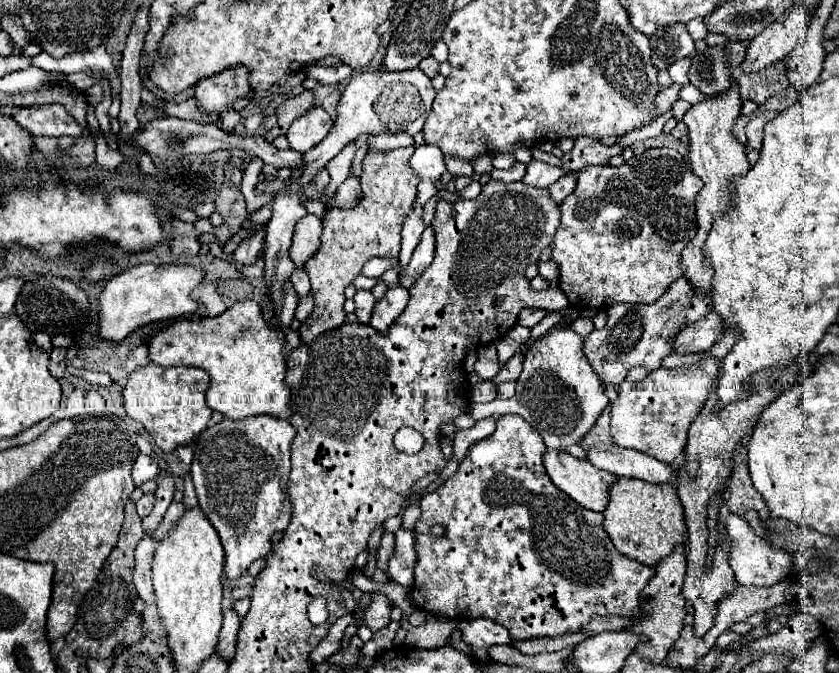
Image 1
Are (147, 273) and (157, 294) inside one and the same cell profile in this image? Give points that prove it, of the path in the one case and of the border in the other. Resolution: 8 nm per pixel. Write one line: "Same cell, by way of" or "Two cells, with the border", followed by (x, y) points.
Same cell, by way of (146, 284)

